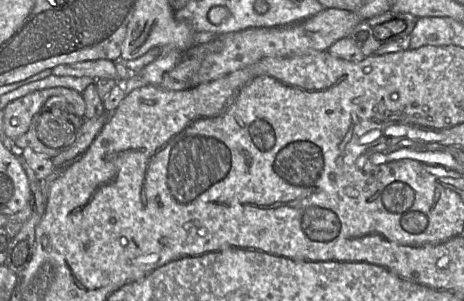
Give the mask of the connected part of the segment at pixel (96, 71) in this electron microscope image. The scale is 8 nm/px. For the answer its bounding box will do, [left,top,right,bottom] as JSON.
[51,59,120,83]

